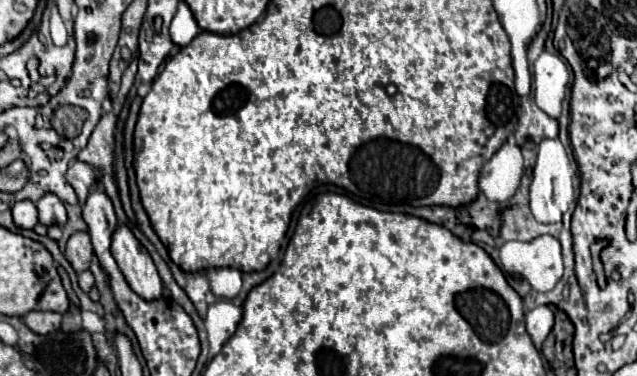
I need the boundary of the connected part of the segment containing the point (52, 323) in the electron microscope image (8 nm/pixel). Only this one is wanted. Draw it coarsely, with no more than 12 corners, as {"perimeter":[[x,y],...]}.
{"perimeter":[[29,312],[23,322],[35,334],[61,328],[57,312]]}

